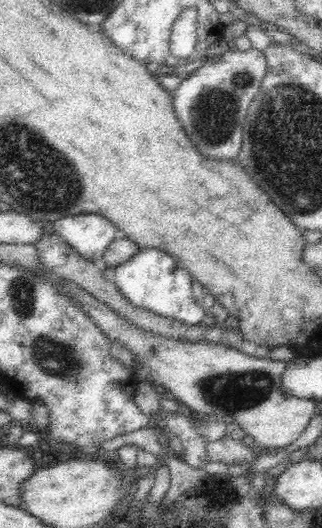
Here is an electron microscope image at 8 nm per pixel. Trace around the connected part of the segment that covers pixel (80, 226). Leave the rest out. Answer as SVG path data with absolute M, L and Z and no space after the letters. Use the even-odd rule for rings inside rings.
M99 214L67 215L53 223L54 231L82 259L100 266L107 246L120 235L117 226Z

